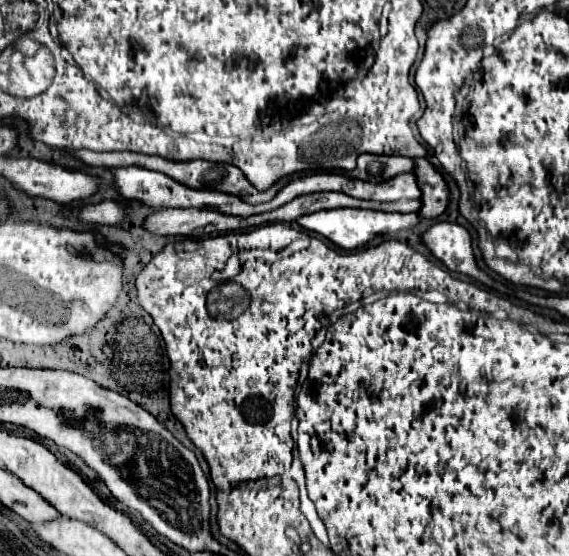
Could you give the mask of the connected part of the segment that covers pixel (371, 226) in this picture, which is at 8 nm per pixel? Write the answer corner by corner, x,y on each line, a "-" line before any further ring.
335,208
335,210
319,210
313,214
299,216
299,226
317,232
325,238
329,238
333,244
337,244
343,250
355,250
361,248
365,242
377,238
377,236
393,236
399,230
413,228
417,224
417,214
401,214
401,212
379,212
379,210
359,210
359,208

